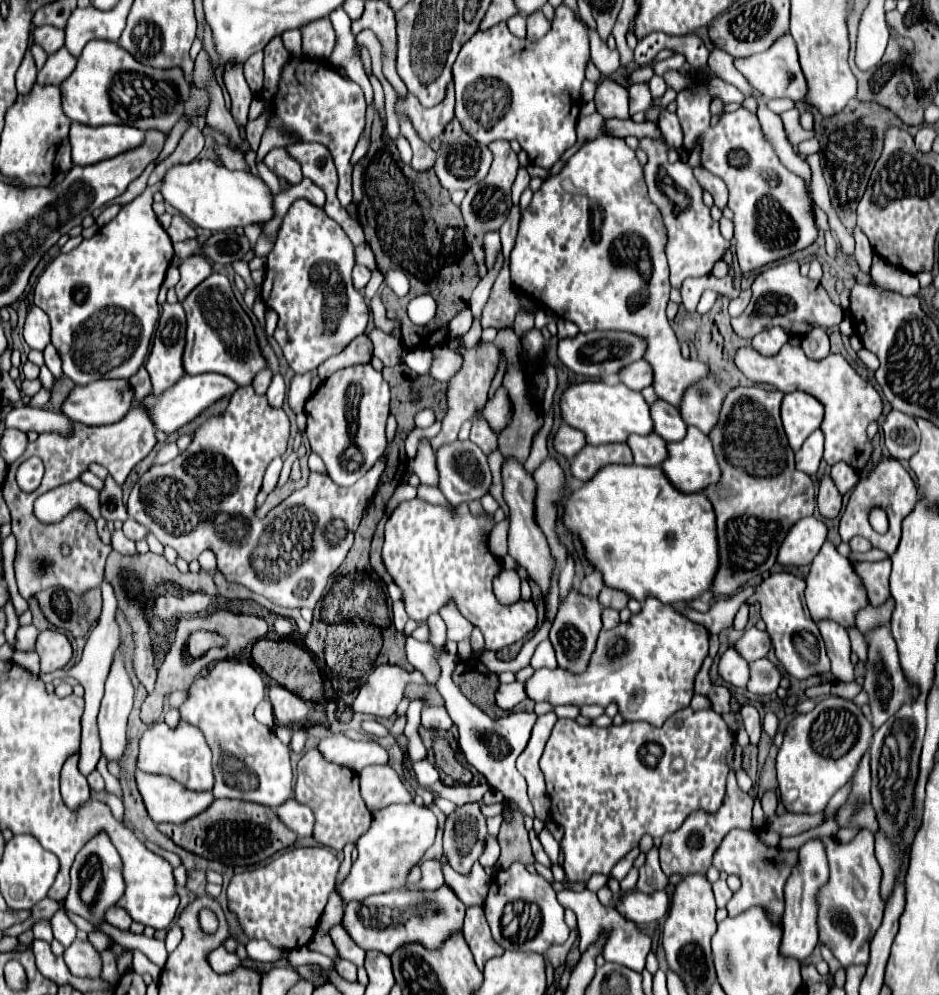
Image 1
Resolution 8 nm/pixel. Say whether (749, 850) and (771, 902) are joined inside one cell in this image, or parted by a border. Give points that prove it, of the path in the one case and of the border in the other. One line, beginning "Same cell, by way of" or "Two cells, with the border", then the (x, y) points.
Same cell, by way of (766, 881)

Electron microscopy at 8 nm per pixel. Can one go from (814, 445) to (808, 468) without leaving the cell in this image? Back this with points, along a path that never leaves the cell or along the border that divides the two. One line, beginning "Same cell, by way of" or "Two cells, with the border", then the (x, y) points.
Same cell, by way of (813, 462)

